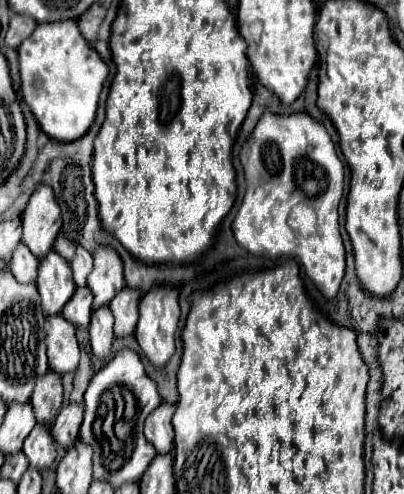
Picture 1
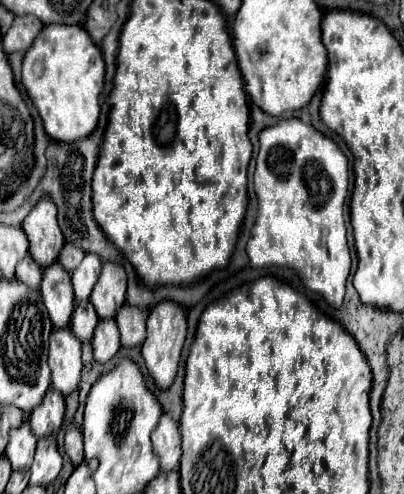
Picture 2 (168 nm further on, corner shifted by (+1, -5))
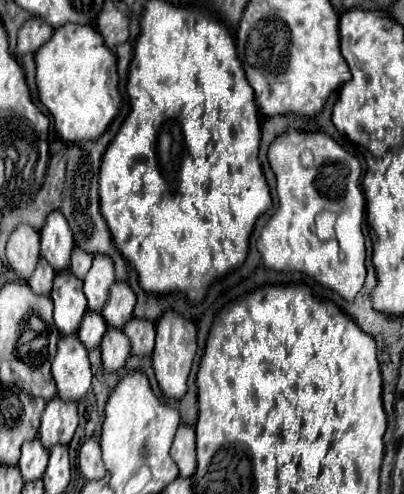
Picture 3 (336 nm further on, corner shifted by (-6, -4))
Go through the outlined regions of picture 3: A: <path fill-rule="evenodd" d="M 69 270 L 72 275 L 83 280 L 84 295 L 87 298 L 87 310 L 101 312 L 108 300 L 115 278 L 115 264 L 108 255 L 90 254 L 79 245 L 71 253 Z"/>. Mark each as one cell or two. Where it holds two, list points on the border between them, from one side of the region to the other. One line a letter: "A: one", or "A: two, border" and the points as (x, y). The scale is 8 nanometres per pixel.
A: two, border (93, 254), (91, 265), (83, 279)

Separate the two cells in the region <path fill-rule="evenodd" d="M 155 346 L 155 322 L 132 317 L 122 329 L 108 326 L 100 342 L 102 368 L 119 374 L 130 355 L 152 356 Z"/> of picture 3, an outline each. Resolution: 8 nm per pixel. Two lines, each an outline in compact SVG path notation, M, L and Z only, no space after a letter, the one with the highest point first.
M132 317L121 329L128 337L131 355L136 357L152 356L155 346L155 322Z
M108 326L100 342L99 351L102 368L110 374L119 374L131 355L130 342L121 329Z

